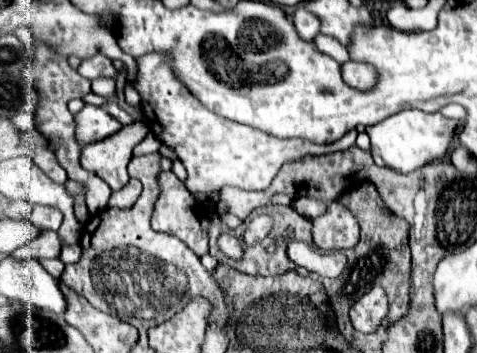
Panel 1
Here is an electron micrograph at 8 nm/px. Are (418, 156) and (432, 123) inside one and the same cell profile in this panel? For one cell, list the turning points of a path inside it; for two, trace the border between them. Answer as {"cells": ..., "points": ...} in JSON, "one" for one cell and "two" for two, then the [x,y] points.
{"cells":"one","points":[[425,140]]}

